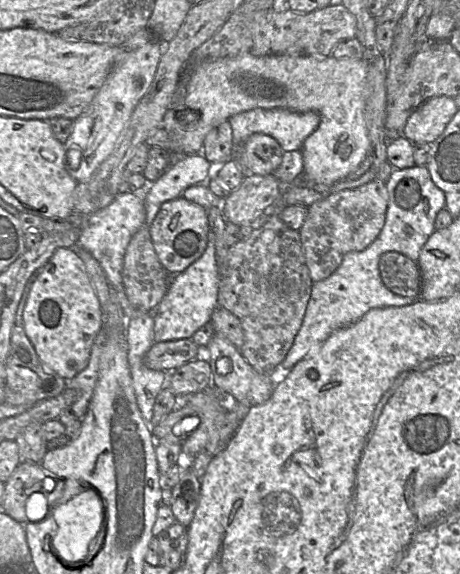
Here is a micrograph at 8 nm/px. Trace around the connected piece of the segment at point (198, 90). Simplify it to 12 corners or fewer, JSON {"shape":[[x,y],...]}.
{"shape":[[250,52],[199,64],[162,128],[171,164],[230,117],[314,111],[322,195],[367,157],[363,59]]}

